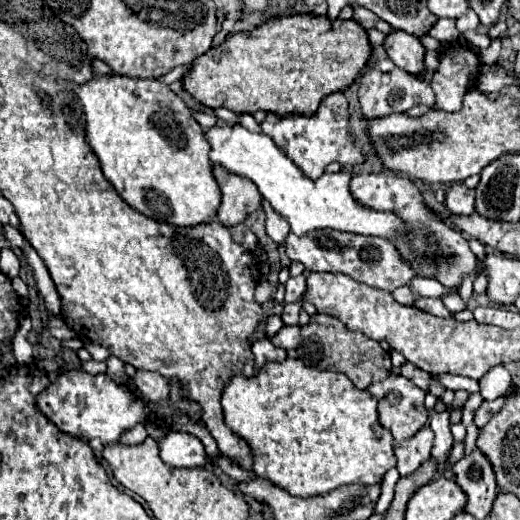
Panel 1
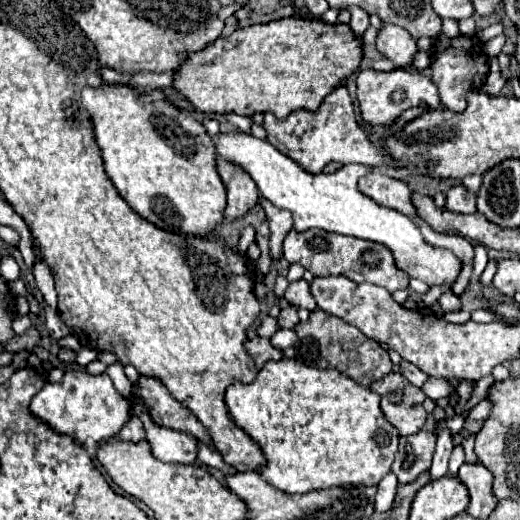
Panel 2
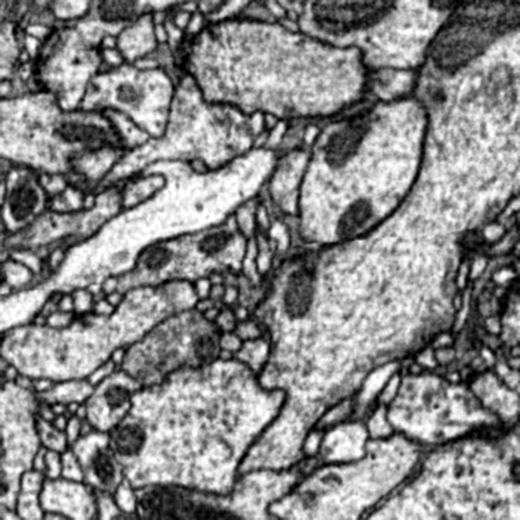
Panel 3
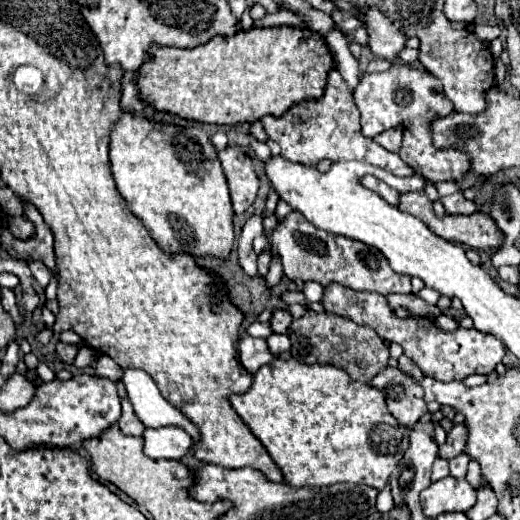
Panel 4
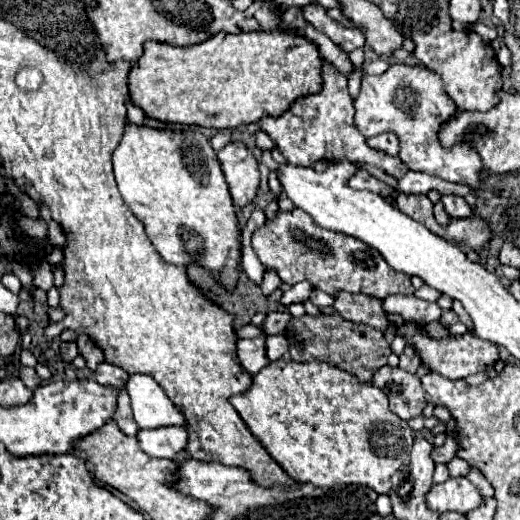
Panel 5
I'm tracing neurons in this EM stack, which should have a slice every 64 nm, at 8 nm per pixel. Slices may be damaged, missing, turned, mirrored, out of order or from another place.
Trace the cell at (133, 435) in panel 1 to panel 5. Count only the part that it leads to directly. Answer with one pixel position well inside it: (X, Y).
(126, 421)

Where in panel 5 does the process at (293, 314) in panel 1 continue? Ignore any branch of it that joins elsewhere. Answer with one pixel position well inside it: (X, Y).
(276, 324)

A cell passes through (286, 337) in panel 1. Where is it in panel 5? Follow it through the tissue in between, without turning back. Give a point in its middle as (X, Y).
(277, 348)

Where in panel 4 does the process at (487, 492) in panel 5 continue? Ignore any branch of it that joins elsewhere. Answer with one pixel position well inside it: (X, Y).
(474, 476)

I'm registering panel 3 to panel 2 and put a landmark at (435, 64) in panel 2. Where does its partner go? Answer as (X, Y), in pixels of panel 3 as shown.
(92, 63)

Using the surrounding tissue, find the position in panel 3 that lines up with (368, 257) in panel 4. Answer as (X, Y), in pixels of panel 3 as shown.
(159, 256)

